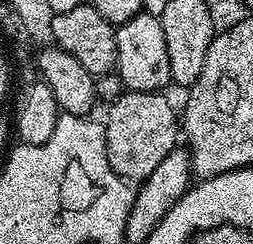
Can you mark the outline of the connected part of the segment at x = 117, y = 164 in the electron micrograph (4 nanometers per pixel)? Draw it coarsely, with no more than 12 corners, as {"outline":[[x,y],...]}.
{"outline":[[128,91],[103,118],[111,168],[140,184],[179,142],[164,93]]}

